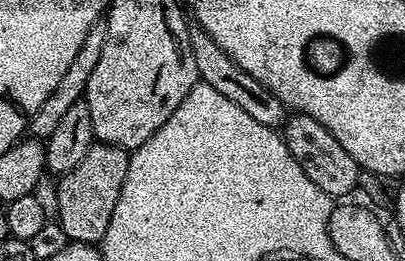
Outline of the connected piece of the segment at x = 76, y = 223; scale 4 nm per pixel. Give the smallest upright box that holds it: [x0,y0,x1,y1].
[56,144,130,243]

